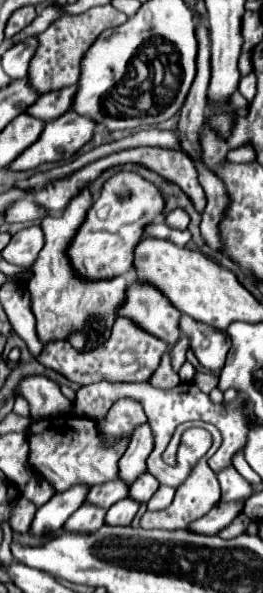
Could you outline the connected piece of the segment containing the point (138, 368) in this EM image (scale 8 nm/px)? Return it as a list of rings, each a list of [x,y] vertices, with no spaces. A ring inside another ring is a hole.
[[[117,318],[111,338],[97,350],[91,350],[87,354],[79,354],[67,346],[67,342],[51,342],[43,348],[41,356],[37,358],[43,366],[63,374],[67,380],[75,384],[95,384],[101,380],[121,380],[121,382],[145,382],[151,378],[155,368],[159,366],[159,360],[163,352],[167,350],[165,342],[159,342],[159,338],[151,338],[151,334],[139,330],[131,318]]]

